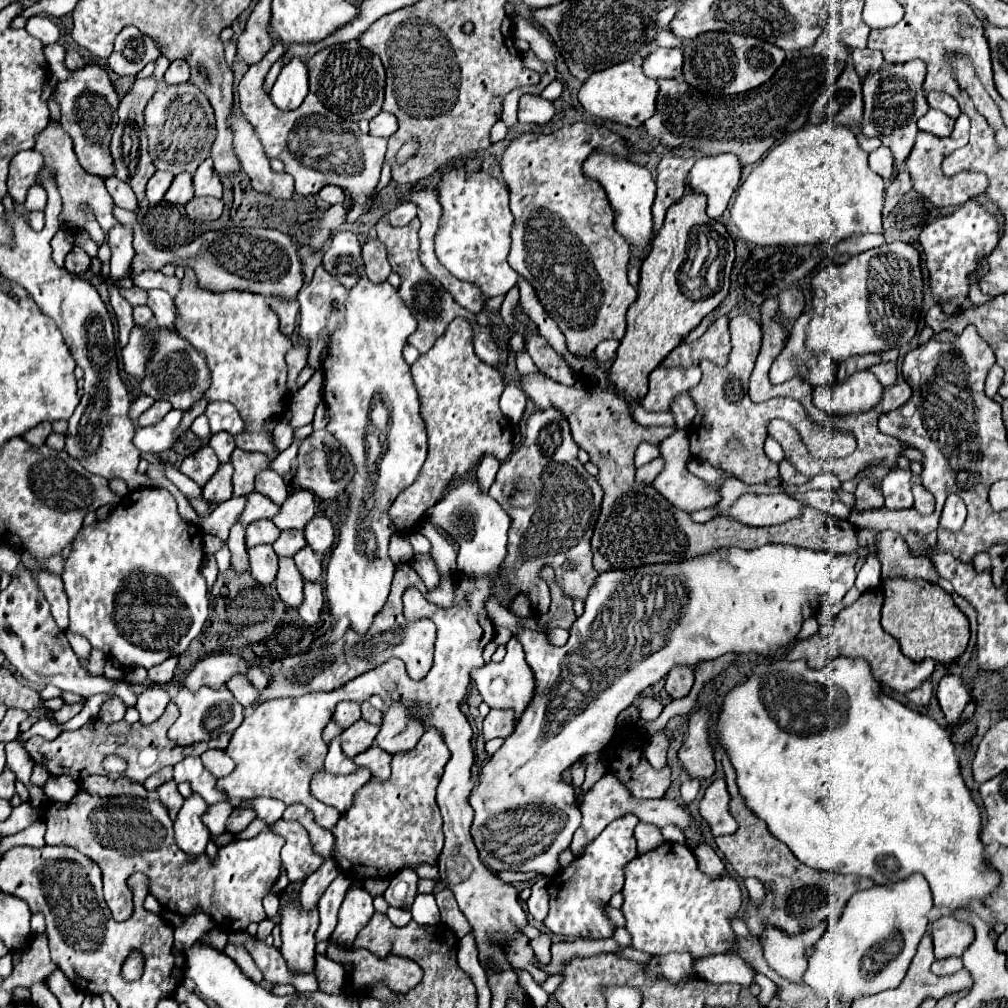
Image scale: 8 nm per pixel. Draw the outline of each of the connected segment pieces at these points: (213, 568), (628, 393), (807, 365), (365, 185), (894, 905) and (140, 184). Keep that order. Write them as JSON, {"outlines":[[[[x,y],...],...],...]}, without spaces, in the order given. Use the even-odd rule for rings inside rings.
{"outlines":[[[[207,555],[205,557],[205,563],[203,563],[201,573],[205,575],[205,579],[209,583],[209,589],[211,589],[213,583],[215,583],[215,579],[217,579],[217,563],[215,563],[215,557],[213,555]]],[[[687,193],[687,195],[683,195],[677,203],[673,203],[669,209],[667,209],[667,217],[665,217],[665,223],[663,223],[663,227],[661,227],[661,231],[655,235],[655,239],[653,239],[653,245],[651,245],[651,251],[649,251],[649,255],[647,255],[647,259],[643,261],[643,267],[641,267],[641,279],[639,279],[639,285],[637,285],[637,301],[627,309],[627,331],[625,331],[625,337],[621,339],[621,345],[619,345],[619,349],[617,349],[617,357],[615,357],[615,361],[613,361],[613,365],[611,365],[611,369],[609,369],[609,381],[611,381],[611,385],[615,387],[615,391],[619,393],[619,395],[625,395],[625,397],[629,397],[629,399],[635,399],[635,401],[639,401],[641,397],[645,397],[645,393],[647,393],[647,389],[649,389],[649,373],[655,369],[655,367],[659,367],[659,363],[685,339],[685,335],[689,335],[699,323],[701,323],[701,319],[709,313],[709,311],[713,311],[725,297],[727,297],[727,293],[729,293],[729,273],[731,273],[731,267],[733,267],[733,261],[735,261],[735,247],[733,247],[733,239],[731,239],[731,235],[727,233],[727,229],[719,223],[719,221],[713,221],[713,219],[709,219],[707,217],[707,213],[705,213],[705,205],[707,205],[707,197],[705,195],[699,195],[699,193]],[[695,233],[701,233],[701,241],[695,245]],[[691,245],[695,245],[695,249],[699,247],[699,245],[703,245],[699,251],[697,251],[697,255],[691,259],[689,257],[689,247]],[[691,261],[691,265],[695,265],[695,263],[703,263],[703,267],[699,269],[699,271],[687,271],[687,263]]],[[[804,311],[791,329],[791,337],[771,367],[771,383],[783,383],[793,375],[801,375],[813,387],[833,385],[837,365],[827,353],[813,355],[805,347],[805,339],[809,335],[809,323],[813,319],[813,311]]],[[[275,43],[259,63],[249,67],[247,75],[237,87],[241,111],[245,119],[253,125],[267,157],[277,157],[283,161],[285,173],[295,177],[295,191],[299,195],[315,195],[325,185],[337,185],[351,195],[355,205],[365,207],[365,213],[369,213],[373,207],[381,207],[375,203],[375,187],[379,183],[381,166],[385,162],[387,139],[377,139],[361,133],[357,123],[345,121],[325,109],[313,93],[309,93],[301,107],[297,107],[295,111],[279,111],[273,105],[271,97],[263,91],[263,81],[271,65],[283,53],[283,43]],[[369,197],[373,199],[371,205]]],[[[911,875],[897,883],[873,885],[865,891],[853,893],[847,907],[843,909],[841,919],[835,925],[829,925],[825,935],[815,943],[813,953],[809,957],[809,966],[804,974],[804,982],[819,997],[827,999],[831,1005],[843,1005],[855,1001],[857,995],[865,995],[865,991],[885,991],[897,987],[905,977],[905,971],[915,955],[917,943],[927,931],[927,913],[933,907],[933,895],[929,883],[923,875]]],[[[153,77],[147,79],[137,79],[131,87],[131,91],[121,99],[119,103],[119,123],[113,131],[111,137],[111,157],[115,163],[115,177],[119,177],[121,181],[129,183],[131,189],[135,191],[137,197],[137,205],[141,205],[141,201],[145,199],[145,185],[147,179],[155,173],[155,165],[147,153],[147,135],[145,135],[145,127],[143,127],[143,109],[145,109],[145,101],[149,101],[153,97],[153,91],[157,89],[157,81]]]]}

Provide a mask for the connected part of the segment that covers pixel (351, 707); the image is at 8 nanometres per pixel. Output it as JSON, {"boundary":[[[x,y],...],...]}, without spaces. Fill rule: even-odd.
{"boundary":[[[343,701],[343,703],[337,705],[333,719],[335,719],[343,729],[347,729],[349,725],[353,725],[355,721],[361,719],[361,705],[355,703],[355,701]]]}

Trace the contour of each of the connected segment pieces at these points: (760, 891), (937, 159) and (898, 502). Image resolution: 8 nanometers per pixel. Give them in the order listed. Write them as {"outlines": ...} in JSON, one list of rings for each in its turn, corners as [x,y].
{"outlines":[[[[747,877],[747,879],[745,879],[745,887],[747,887],[749,897],[751,897],[753,901],[757,901],[757,903],[759,903],[759,901],[765,897],[765,889],[763,889],[763,883],[761,883],[759,879]]],[[[959,115],[959,121],[955,123],[955,129],[949,137],[935,137],[935,135],[929,135],[929,133],[919,133],[917,135],[917,143],[909,155],[909,159],[905,161],[909,173],[911,173],[911,179],[913,179],[913,189],[921,195],[925,195],[933,205],[937,207],[949,207],[949,205],[961,205],[965,203],[967,199],[971,197],[977,197],[977,195],[983,195],[989,181],[987,181],[987,175],[975,171],[975,173],[957,173],[953,177],[947,177],[943,175],[941,171],[941,161],[951,155],[955,149],[963,147],[965,143],[969,141],[969,117],[967,115]]],[[[893,467],[881,481],[873,481],[873,485],[883,493],[887,509],[911,509],[911,479],[913,473],[901,467]]]]}

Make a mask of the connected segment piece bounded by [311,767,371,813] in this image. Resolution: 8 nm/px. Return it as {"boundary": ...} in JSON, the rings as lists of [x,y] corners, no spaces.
{"boundary":[[[363,767],[353,775],[331,775],[327,771],[317,771],[311,779],[311,795],[343,813],[351,807],[357,789],[363,787],[369,779],[371,773]]]}

